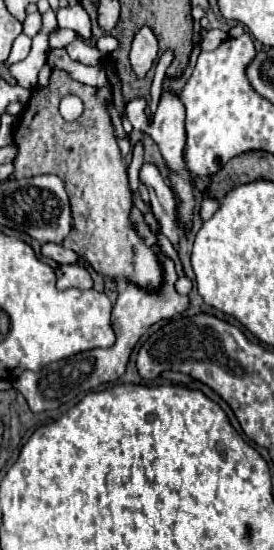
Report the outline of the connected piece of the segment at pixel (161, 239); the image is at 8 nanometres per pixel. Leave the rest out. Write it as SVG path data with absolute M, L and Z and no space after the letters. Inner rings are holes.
M161 232L157 234L156 239L157 242L159 242L157 243L157 246L160 250L162 250L162 253L167 257L172 258L172 260L174 261L177 273L179 275L184 274L183 267L178 257L178 252L173 247L171 242Z

